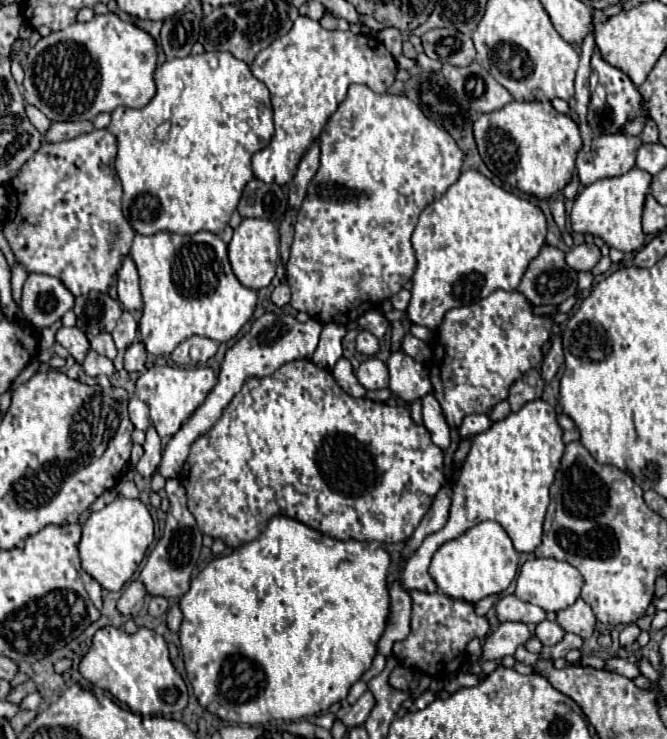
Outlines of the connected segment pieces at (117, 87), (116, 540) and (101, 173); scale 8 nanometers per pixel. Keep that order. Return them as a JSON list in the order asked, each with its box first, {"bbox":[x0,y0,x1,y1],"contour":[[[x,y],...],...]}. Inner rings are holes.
[{"bbox":[24,12,158,122],"contour":[[[108,12],[94,16],[86,24],[72,24],[64,30],[52,32],[46,38],[40,38],[36,46],[28,52],[28,62],[24,64],[24,98],[44,112],[52,122],[54,120],[94,120],[100,112],[112,112],[118,106],[142,108],[156,94],[154,70],[158,60],[156,40],[136,24],[122,22],[116,14]]]},{"bbox":[78,498,154,592],"contour":[[[116,498],[102,510],[92,512],[86,526],[82,528],[82,540],[78,544],[82,568],[100,582],[102,588],[116,592],[120,590],[136,572],[138,564],[144,560],[148,546],[154,540],[154,522],[148,508],[136,498]]]},{"bbox":[2,130,134,296],"contour":[[[94,130],[90,134],[82,134],[74,140],[68,140],[68,142],[58,142],[58,144],[42,144],[38,148],[38,152],[18,170],[18,176],[14,176],[14,180],[8,184],[8,214],[4,218],[4,224],[2,224],[2,232],[4,232],[4,238],[8,240],[10,244],[10,250],[14,252],[14,258],[18,264],[22,264],[26,268],[28,274],[36,272],[36,274],[46,274],[46,276],[54,276],[58,278],[74,296],[82,296],[86,292],[108,292],[112,286],[114,286],[114,280],[116,280],[116,274],[118,274],[118,268],[122,266],[122,260],[126,260],[126,256],[130,254],[130,244],[134,240],[134,228],[128,224],[128,220],[124,218],[122,214],[122,204],[120,204],[120,198],[122,198],[122,186],[120,186],[120,180],[116,178],[114,174],[114,160],[116,160],[116,138],[108,132],[108,130]]]}]

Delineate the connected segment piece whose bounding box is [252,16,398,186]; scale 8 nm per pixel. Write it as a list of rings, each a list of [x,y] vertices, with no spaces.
[[[298,16],[292,30],[258,52],[252,62],[252,74],[270,90],[276,126],[272,142],[252,156],[254,176],[262,182],[288,184],[294,178],[302,154],[346,98],[350,84],[364,84],[374,92],[386,92],[394,84],[396,70],[398,66],[392,54],[378,38],[352,34],[350,30],[324,30],[320,22]]]

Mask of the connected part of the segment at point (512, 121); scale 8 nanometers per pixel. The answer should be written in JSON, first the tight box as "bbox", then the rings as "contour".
{"bbox":[474,100,582,200],"contour":[[[512,100],[500,110],[480,114],[474,122],[474,138],[478,152],[492,174],[496,174],[502,182],[542,200],[554,196],[570,182],[576,154],[582,148],[576,122],[570,116],[556,112],[550,102]]]}

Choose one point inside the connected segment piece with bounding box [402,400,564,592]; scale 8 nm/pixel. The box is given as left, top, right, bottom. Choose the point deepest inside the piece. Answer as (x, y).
(506, 477)

